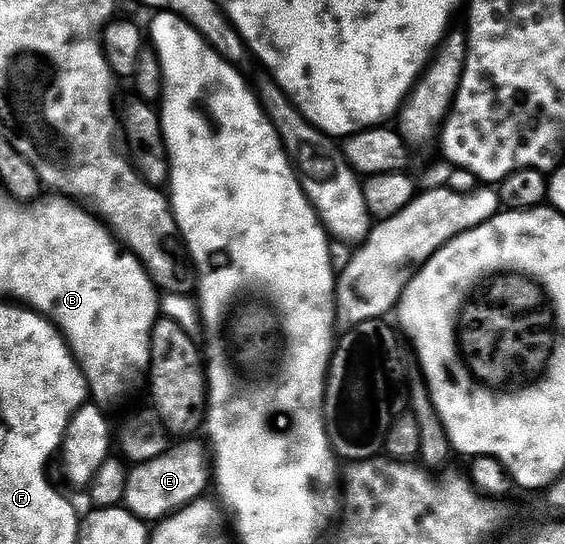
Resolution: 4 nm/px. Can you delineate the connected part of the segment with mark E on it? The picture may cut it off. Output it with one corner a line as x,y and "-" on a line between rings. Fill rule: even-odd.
195,440
182,441
185,443
181,446
176,445
161,456
130,467
129,484
125,488
125,496
123,497
123,506
129,513
148,524
158,524
163,519
168,518
170,514
175,514
178,510
184,510
186,506
190,506
192,502
200,501
206,495
203,493
206,492
207,486
209,490
209,483
213,478
213,470
209,465
209,450
204,443
202,446
199,442
191,441

